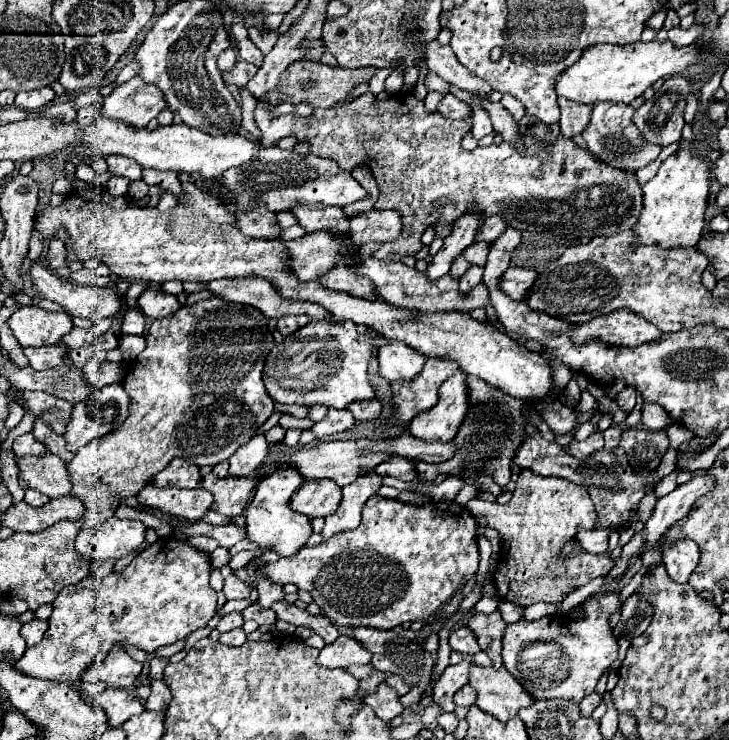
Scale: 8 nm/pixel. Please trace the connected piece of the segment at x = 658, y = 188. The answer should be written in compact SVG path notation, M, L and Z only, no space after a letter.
M679 149L663 161L659 173L643 185L643 209L639 213L635 233L637 245L657 245L663 249L695 247L705 225L705 209L709 205L709 165L691 149Z

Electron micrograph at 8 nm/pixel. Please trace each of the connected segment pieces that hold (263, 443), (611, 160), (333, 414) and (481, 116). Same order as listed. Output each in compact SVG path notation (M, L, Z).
M255 435L251 441L247 441L235 455L229 459L229 473L231 475L249 475L255 467L263 463L263 459L269 453L269 443L263 435Z
M595 103L593 105L593 117L591 123L587 125L587 129L583 131L583 137L587 141L587 149L603 163L611 165L611 167L621 167L627 171L637 171L641 167L645 167L647 163L655 161L657 155L661 153L659 145L651 145L647 143L639 129L633 125L631 117L633 117L633 107L625 105L625 103Z
M329 407L327 415L319 423L313 423L311 431L313 431L313 435L317 439L325 439L325 437L329 437L333 433L339 433L339 431L345 431L345 429L349 429L353 425L355 425L355 419L347 409L339 411L339 409Z
M473 107L473 113L475 113L475 119L473 119L473 129L471 133L475 135L475 139L479 139L479 133L481 135L487 135L487 133L493 133L493 125L491 125L491 119L485 115L485 111Z

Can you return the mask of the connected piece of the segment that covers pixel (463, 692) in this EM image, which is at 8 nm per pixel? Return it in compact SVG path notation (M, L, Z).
M465 685L455 693L455 705L461 705L461 707L475 705L475 699L477 699L477 695L475 695L475 689L471 685Z

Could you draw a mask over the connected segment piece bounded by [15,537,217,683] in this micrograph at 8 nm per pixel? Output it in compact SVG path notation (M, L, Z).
M175 537L157 539L153 545L147 545L121 573L111 573L103 579L89 575L83 581L65 587L53 603L53 615L49 617L49 629L43 641L35 647L27 647L15 669L37 679L73 683L81 681L83 671L91 667L91 663L101 663L111 647L133 645L147 653L155 653L159 647L173 645L191 631L205 627L215 615L217 593L209 585L209 571L209 553L199 551L187 541L179 541Z

